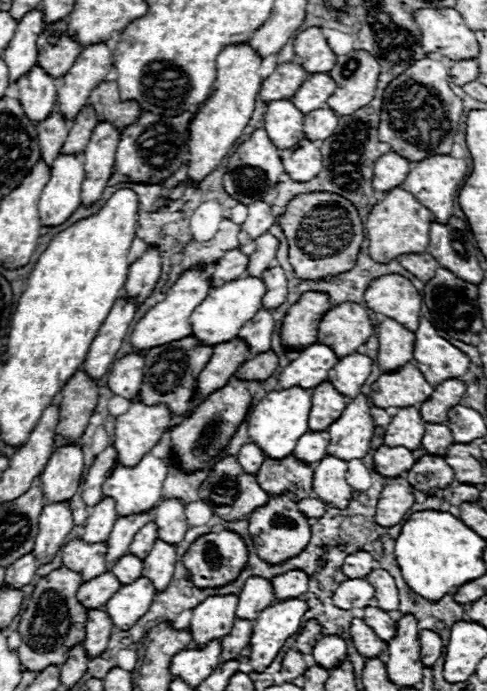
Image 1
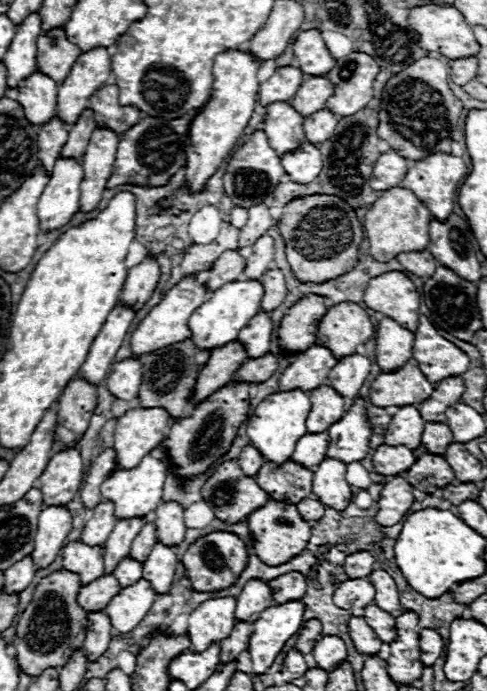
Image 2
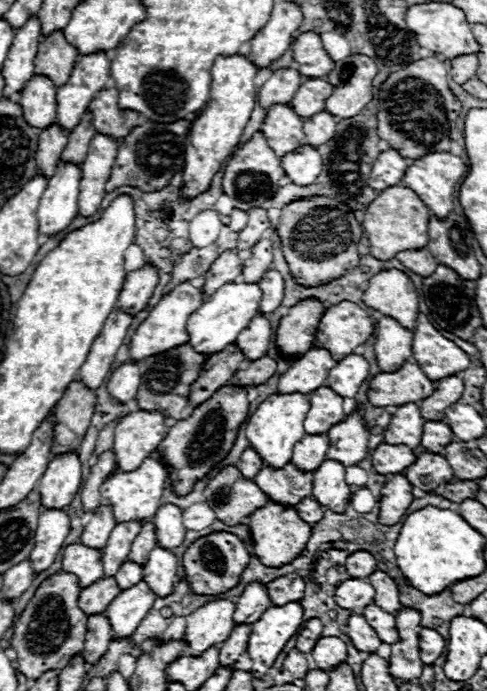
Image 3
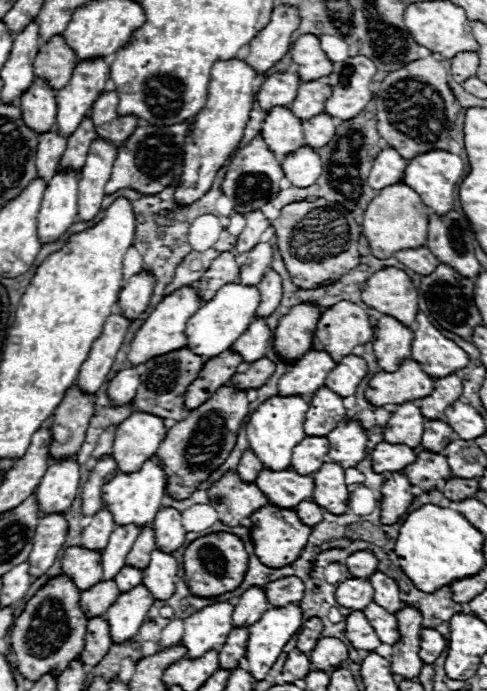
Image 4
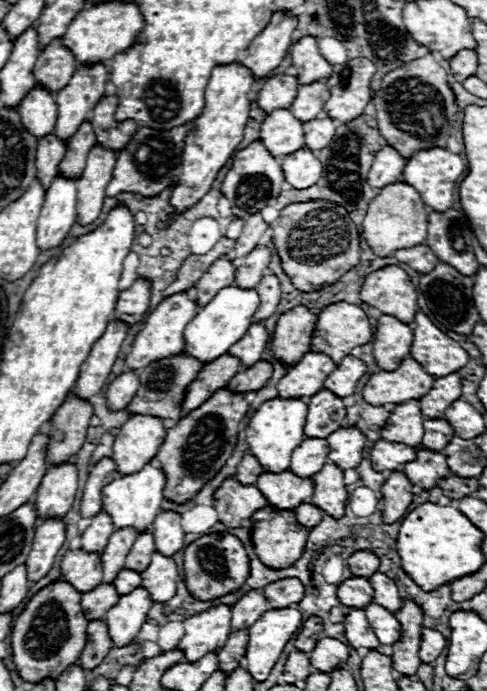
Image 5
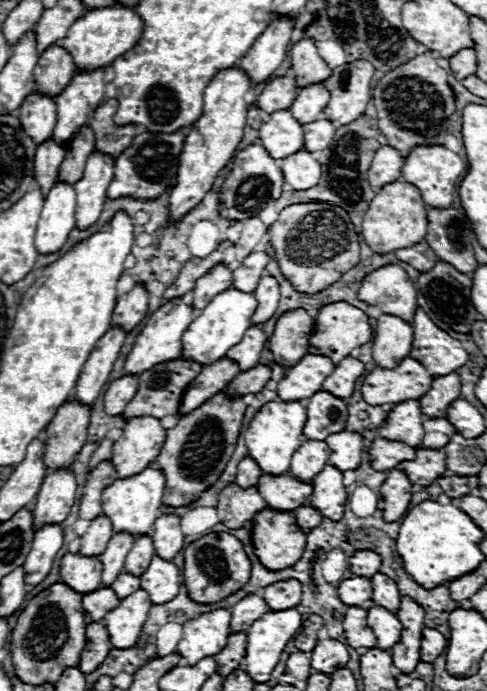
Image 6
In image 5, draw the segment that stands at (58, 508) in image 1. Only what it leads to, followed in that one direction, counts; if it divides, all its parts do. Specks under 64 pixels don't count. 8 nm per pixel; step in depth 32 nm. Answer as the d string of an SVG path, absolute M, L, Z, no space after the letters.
M46 520L36 528L34 544L26 560L26 568L28 568L26 572L32 584L50 572L54 558L64 544L64 536L66 536L66 528L62 520Z

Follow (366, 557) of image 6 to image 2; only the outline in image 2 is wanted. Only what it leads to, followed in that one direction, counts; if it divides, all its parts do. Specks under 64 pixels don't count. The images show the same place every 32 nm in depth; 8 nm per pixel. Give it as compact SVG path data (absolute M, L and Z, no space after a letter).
M364 550L350 554L344 562L344 572L348 576L358 576L358 578L366 578L376 568L378 568L376 558L370 552L364 552Z

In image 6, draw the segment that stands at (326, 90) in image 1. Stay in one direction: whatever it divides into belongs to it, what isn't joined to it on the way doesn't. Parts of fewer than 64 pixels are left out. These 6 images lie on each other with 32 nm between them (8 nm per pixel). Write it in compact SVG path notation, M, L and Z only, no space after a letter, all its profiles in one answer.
M312 84L312 86L300 88L290 112L300 124L320 120L324 116L322 108L328 104L328 98L330 98L330 92L326 92L324 84Z

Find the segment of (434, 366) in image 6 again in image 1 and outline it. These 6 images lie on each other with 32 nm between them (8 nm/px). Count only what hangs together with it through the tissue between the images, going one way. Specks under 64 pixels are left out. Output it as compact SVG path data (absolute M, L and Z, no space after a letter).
M424 316L420 318L420 326L414 334L414 360L420 364L418 370L426 376L426 380L430 380L430 384L460 378L468 372L470 358L448 340L438 336L434 326Z

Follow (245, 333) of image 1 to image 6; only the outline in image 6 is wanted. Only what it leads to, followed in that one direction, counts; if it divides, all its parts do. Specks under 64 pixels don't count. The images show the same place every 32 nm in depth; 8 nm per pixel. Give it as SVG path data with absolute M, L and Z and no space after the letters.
M250 326L246 330L246 336L242 336L240 344L230 348L226 358L234 360L240 368L240 372L248 372L250 368L254 368L254 364L258 364L258 358L260 358L262 348L266 346L266 340L268 338L264 336L260 326Z

